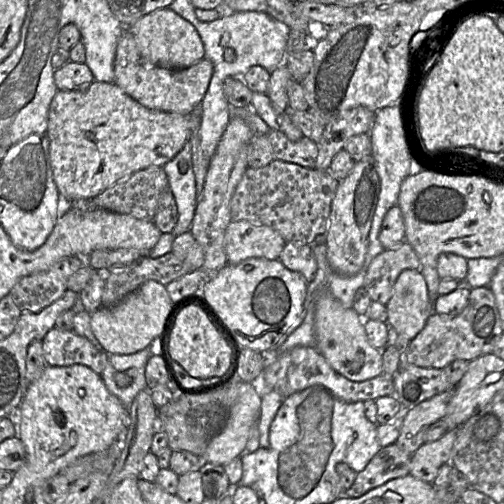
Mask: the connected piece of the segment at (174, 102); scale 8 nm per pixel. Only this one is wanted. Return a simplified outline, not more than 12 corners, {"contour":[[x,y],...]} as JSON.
{"contour":[[124,27],[114,83],[144,107],[190,116],[213,63],[158,67]]}

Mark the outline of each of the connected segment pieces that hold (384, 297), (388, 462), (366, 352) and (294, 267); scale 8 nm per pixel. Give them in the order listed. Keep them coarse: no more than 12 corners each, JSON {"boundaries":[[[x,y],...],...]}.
{"boundaries":[[[406,241],[376,256],[363,284],[386,305],[399,274],[420,269]],[[396,443],[381,447],[343,492],[359,498],[408,475],[411,456]],[[326,290],[315,347],[355,382],[383,373],[363,319]],[[286,243],[279,260],[310,283],[318,270],[312,245]]]}

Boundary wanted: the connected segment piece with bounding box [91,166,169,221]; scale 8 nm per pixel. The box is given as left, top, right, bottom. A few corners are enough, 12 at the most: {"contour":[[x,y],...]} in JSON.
{"contour":[[150,166],[91,199],[95,207],[153,221],[169,188]]}

